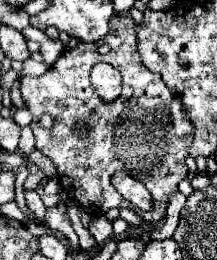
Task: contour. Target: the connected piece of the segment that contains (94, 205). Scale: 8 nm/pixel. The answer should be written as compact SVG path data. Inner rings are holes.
M113 16L109 34L101 44L79 44L73 50L63 52L63 56L43 76L21 78L21 96L33 114L33 122L29 126L35 134L37 148L55 162L61 188L67 196L89 214L103 214L109 208L125 206L125 198L115 198L117 192L113 192L109 182L119 170L133 172L143 184L147 184L147 188L153 188L153 184L161 186L161 182L167 182L171 174L175 192L189 172L185 158L189 156L195 130L183 110L181 98L163 84L159 74L143 68L137 50L135 22L131 16ZM101 44L111 48L109 54L99 54ZM91 62L109 62L121 72L121 98L105 104L99 96L91 96ZM45 112L55 118L55 126L51 130L43 130L39 126L39 116ZM177 118L181 118L181 124L173 124ZM79 122L87 124L87 134L83 136L75 132Z

